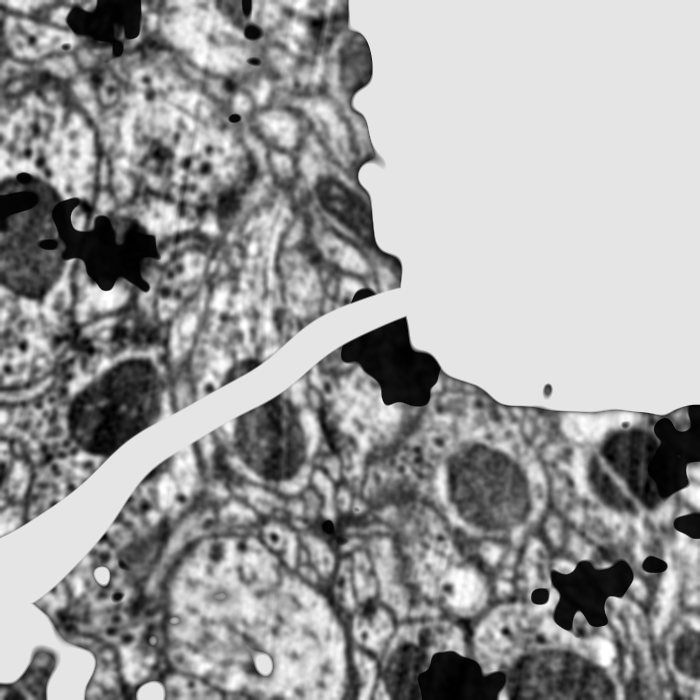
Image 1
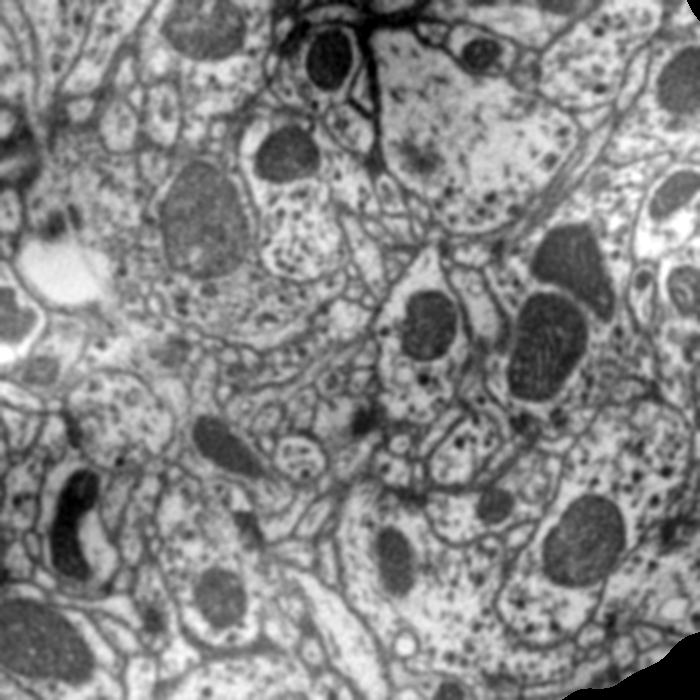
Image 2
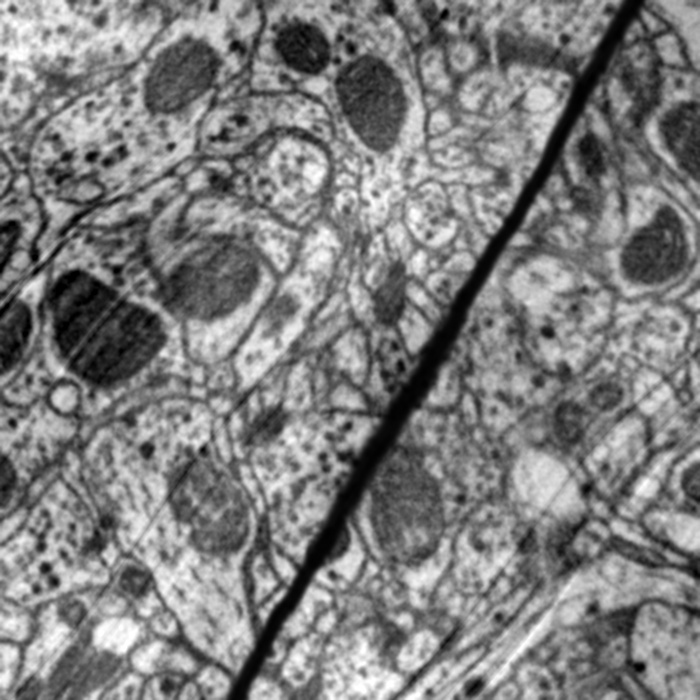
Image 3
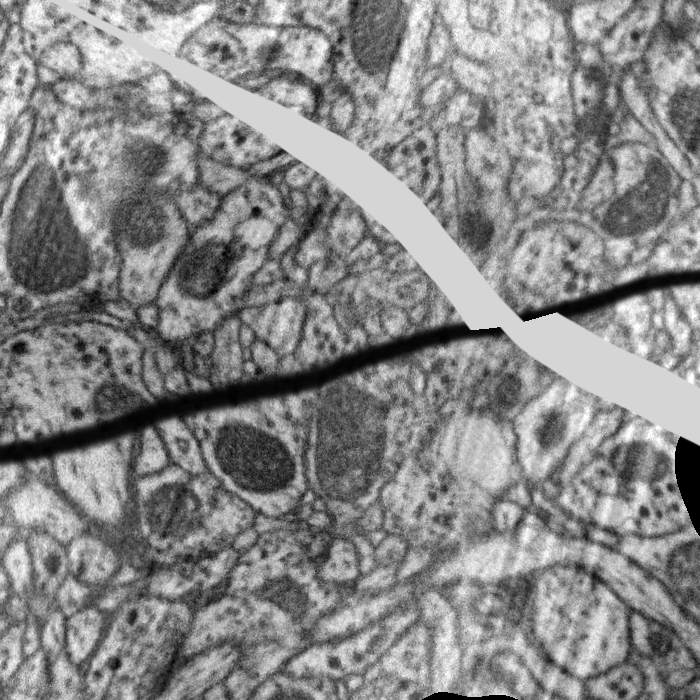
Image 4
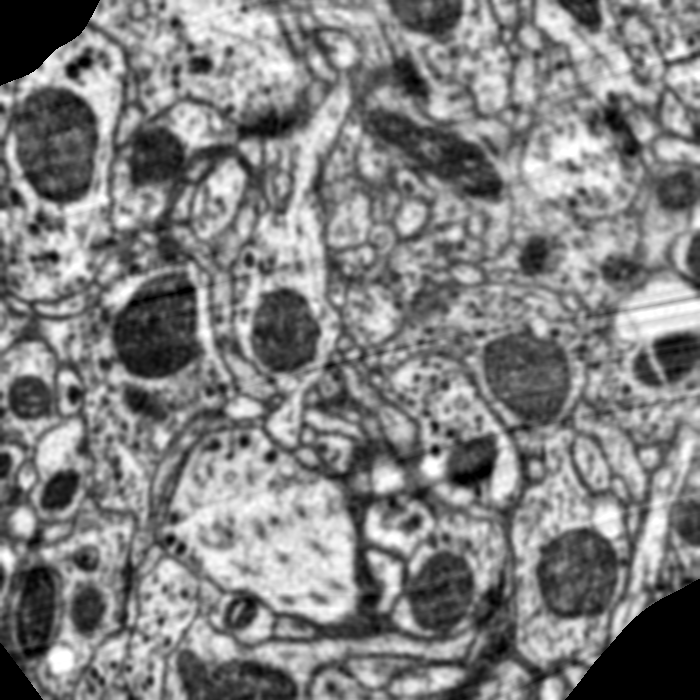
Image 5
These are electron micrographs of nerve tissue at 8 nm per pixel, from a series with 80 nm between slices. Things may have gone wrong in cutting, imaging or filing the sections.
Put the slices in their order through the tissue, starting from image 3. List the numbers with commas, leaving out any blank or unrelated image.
3, 4, 2, 5, 1

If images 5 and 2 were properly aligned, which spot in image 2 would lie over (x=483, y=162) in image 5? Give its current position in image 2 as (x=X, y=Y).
(x=200, y=442)

